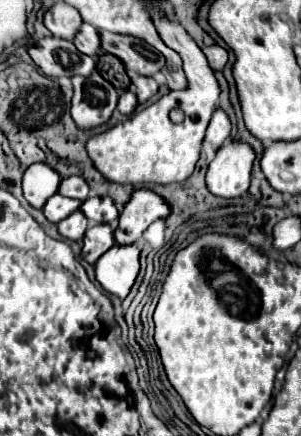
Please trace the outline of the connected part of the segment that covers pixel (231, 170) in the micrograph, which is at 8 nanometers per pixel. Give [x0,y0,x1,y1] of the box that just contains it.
[207,143,255,199]

